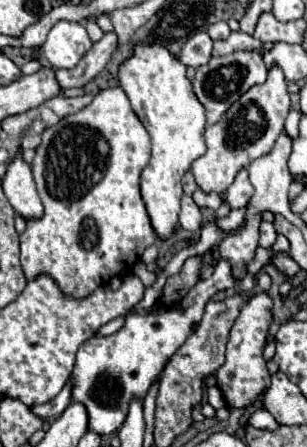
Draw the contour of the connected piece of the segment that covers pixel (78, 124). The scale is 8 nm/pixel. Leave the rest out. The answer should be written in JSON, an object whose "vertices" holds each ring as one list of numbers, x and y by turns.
{"vertices":[[118,86,100,90,90,106,46,128,32,162,32,174,44,204,44,218,28,222,26,232,20,236,20,262,26,278,32,280,38,274,48,274,66,294,84,298,110,282,110,278,130,272,140,262,144,250,158,242,140,196,140,174,148,160,150,136,130,108,126,92]]}

